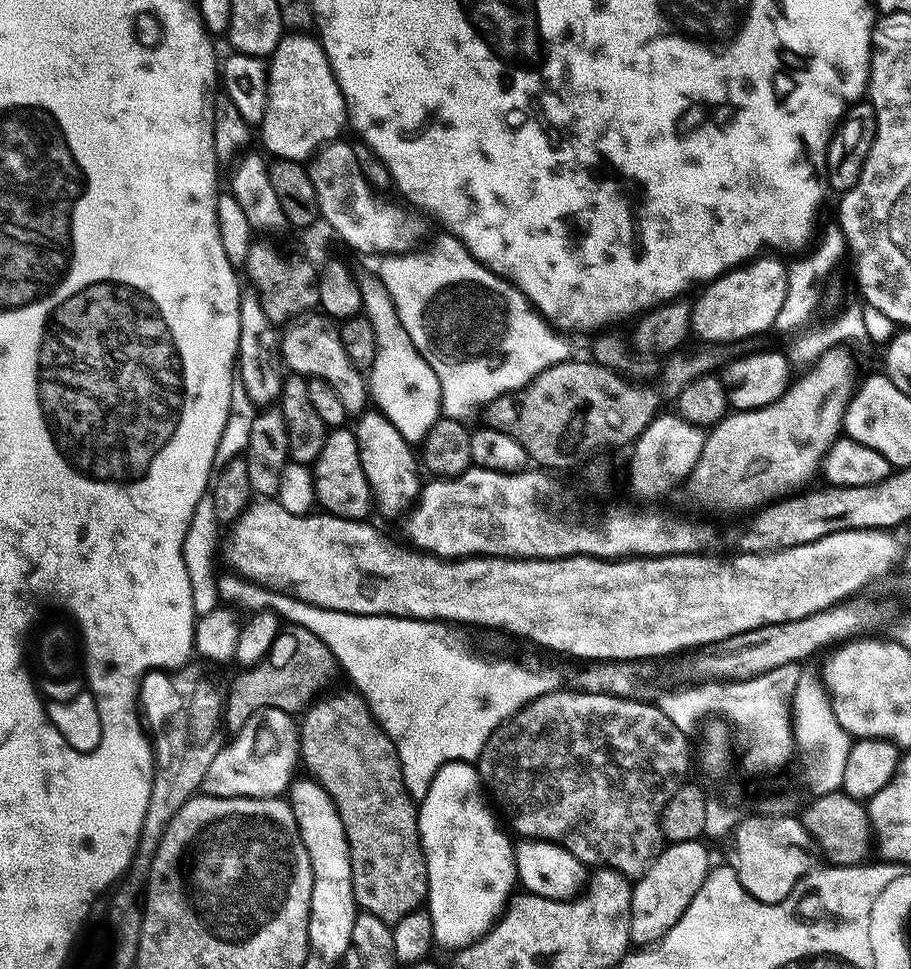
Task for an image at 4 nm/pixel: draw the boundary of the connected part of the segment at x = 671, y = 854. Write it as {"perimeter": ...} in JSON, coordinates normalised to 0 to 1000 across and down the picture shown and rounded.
{"perimeter":[[[768,867],[733,871],[729,878],[722,881],[722,885],[714,894],[714,898],[709,898],[709,902],[694,912],[692,964],[695,975],[710,976],[720,973],[740,957],[744,947],[749,947],[749,943],[753,943],[753,935],[757,935],[757,931],[762,931],[762,923],[766,923],[766,918],[771,918],[771,910],[775,910],[779,899],[777,879],[771,872]]]}

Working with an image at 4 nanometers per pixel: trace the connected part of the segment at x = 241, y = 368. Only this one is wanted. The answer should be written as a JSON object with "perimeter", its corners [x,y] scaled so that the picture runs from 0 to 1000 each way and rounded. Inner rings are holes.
{"perimeter":[[[276,295],[263,298],[263,315],[261,316],[261,361],[259,362],[259,384],[261,395],[270,398],[270,407],[274,407],[274,415],[282,419],[296,419],[306,414],[307,404],[312,397],[314,381],[307,369],[307,354],[301,335],[292,328],[292,320],[288,320],[285,304]]]}

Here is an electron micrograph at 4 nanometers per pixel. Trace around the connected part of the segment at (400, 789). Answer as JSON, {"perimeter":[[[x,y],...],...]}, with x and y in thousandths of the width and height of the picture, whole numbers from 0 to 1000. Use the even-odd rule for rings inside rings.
{"perimeter":[[[390,712],[381,713],[357,713],[333,732],[327,743],[329,783],[333,796],[335,793],[338,796],[335,798],[351,809],[353,815],[358,815],[371,836],[371,844],[375,844],[375,857],[380,857],[384,877],[392,938],[411,943],[411,947],[419,947],[419,951],[429,956],[446,947],[446,943],[458,940],[470,927],[468,885],[461,872],[461,853],[457,847],[459,830],[446,815],[432,766],[408,740],[398,718]]]}

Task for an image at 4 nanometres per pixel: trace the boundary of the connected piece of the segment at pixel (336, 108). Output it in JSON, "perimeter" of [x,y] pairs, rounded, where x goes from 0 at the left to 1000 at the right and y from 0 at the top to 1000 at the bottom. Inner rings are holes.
{"perimeter":[[[314,35],[305,43],[305,47],[299,54],[296,61],[293,63],[294,68],[294,112],[290,119],[290,125],[283,129],[283,136],[285,140],[290,143],[290,153],[291,158],[300,157],[297,160],[300,162],[306,163],[308,165],[327,165],[330,167],[337,166],[339,163],[347,160],[357,149],[368,146],[369,140],[372,138],[377,132],[380,132],[380,108],[378,106],[378,99],[373,96],[373,90],[371,85],[367,80],[364,75],[364,69],[362,64],[358,60],[356,55],[356,49],[351,46],[350,40],[342,35]]]}

